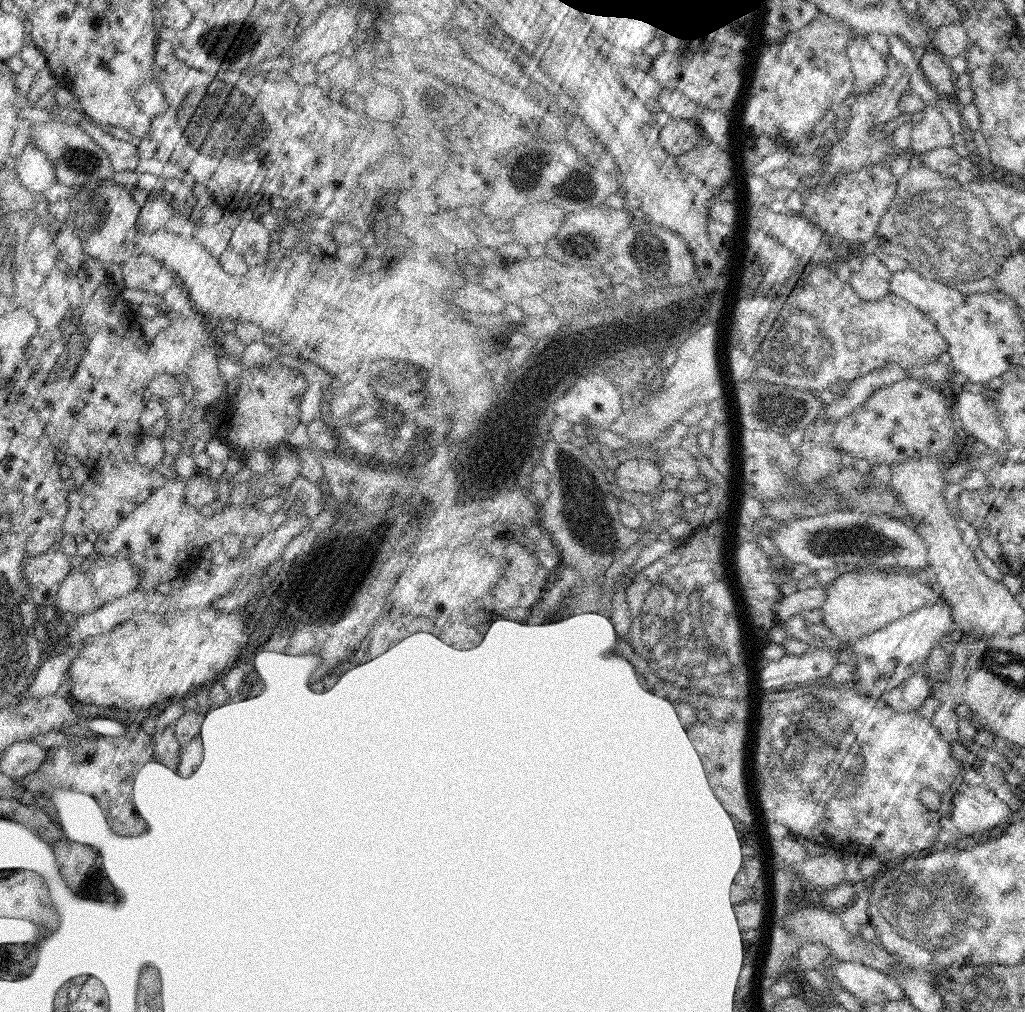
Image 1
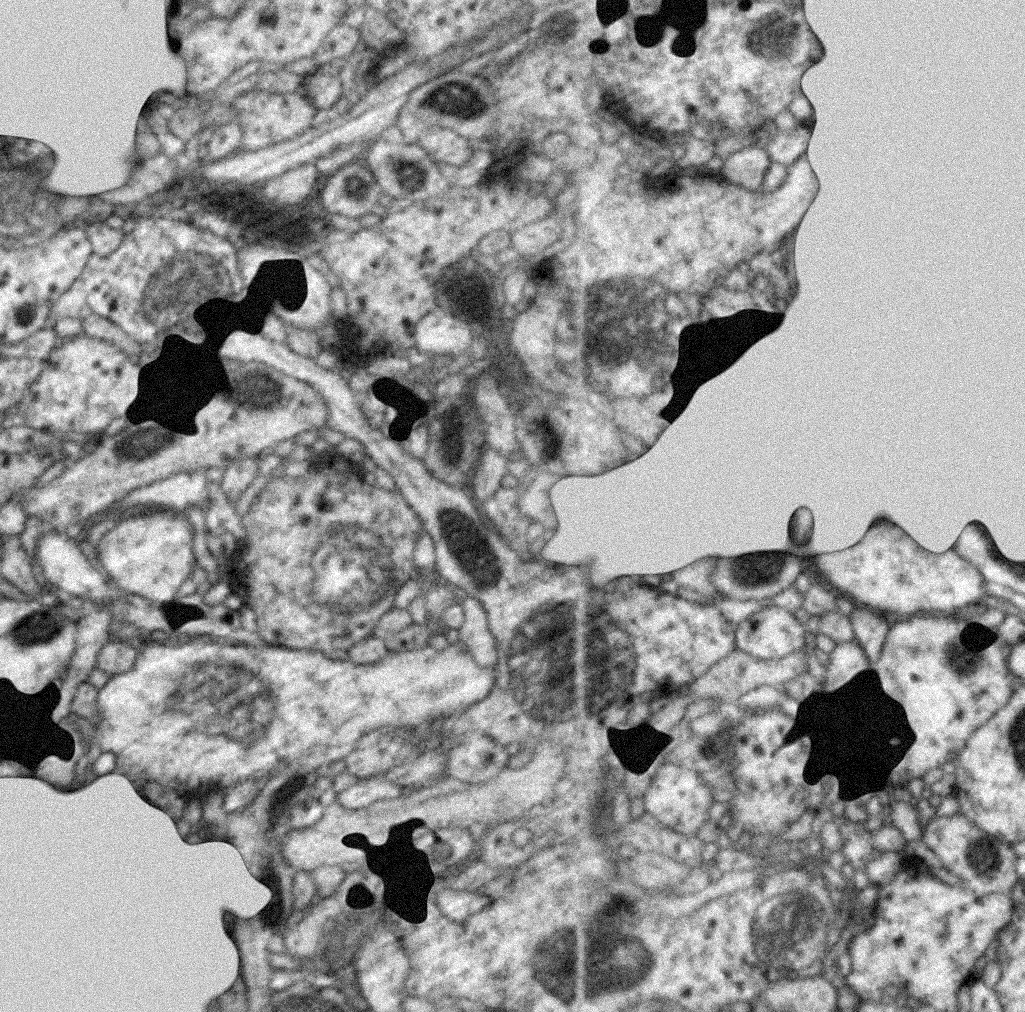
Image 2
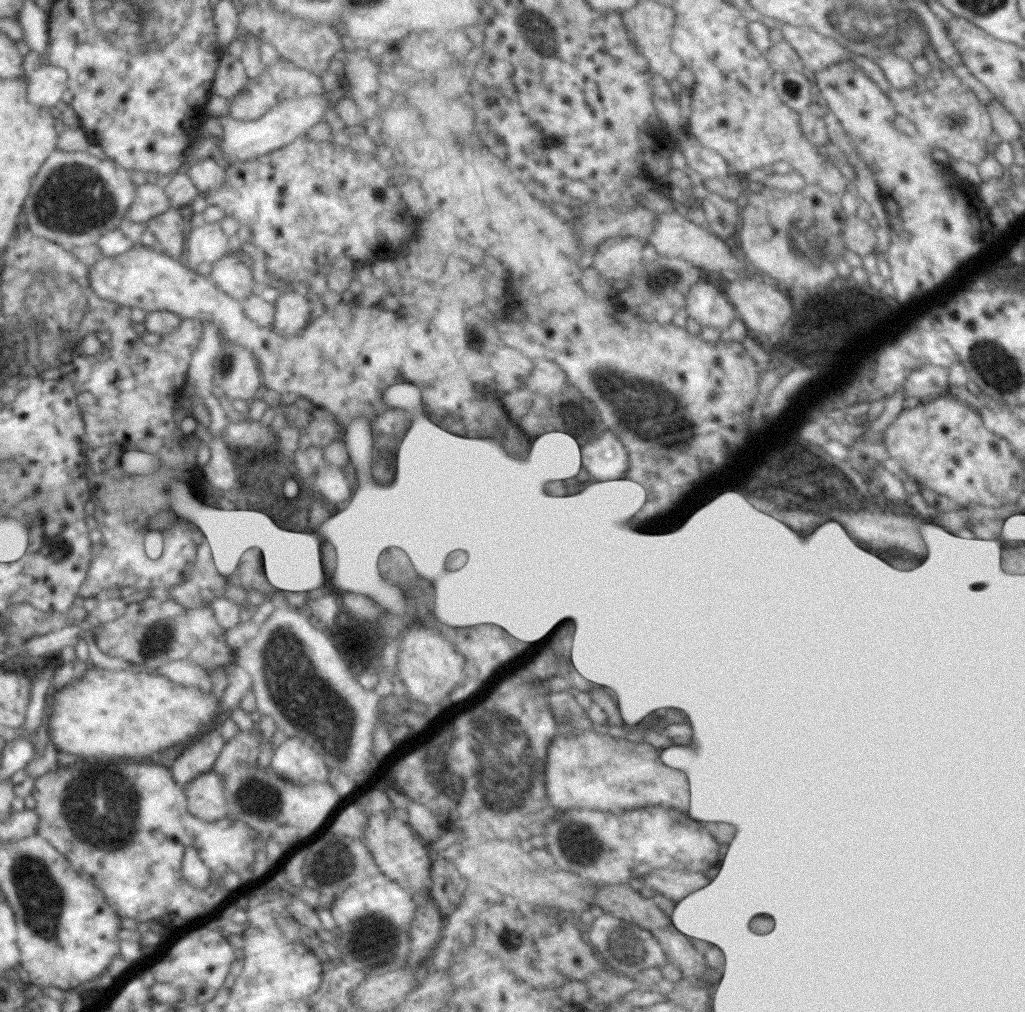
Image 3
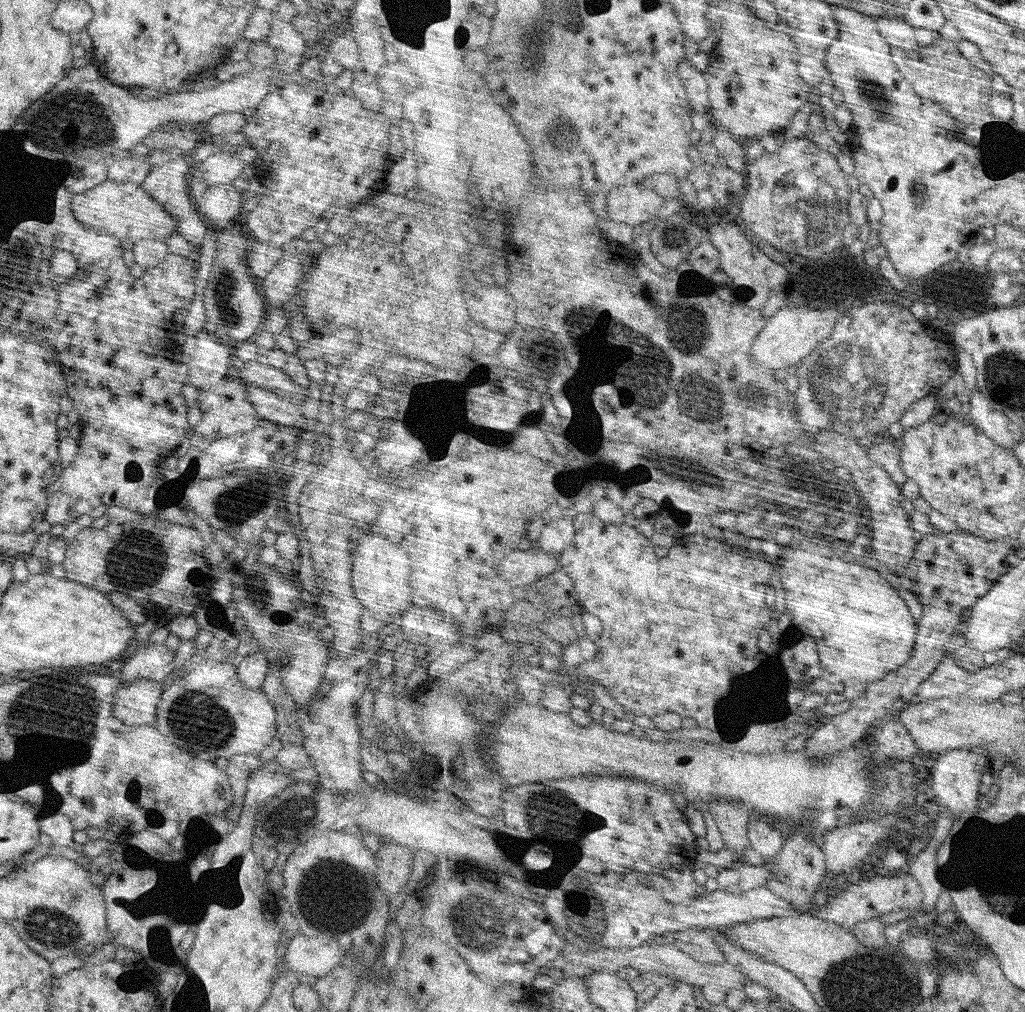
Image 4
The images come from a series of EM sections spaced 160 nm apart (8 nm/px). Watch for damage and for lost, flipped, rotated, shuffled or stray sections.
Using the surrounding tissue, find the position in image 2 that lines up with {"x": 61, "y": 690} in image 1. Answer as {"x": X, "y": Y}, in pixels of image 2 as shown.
{"x": 966, "y": 591}

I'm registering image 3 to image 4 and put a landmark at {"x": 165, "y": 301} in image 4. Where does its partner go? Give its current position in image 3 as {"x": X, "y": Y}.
{"x": 172, "y": 370}

